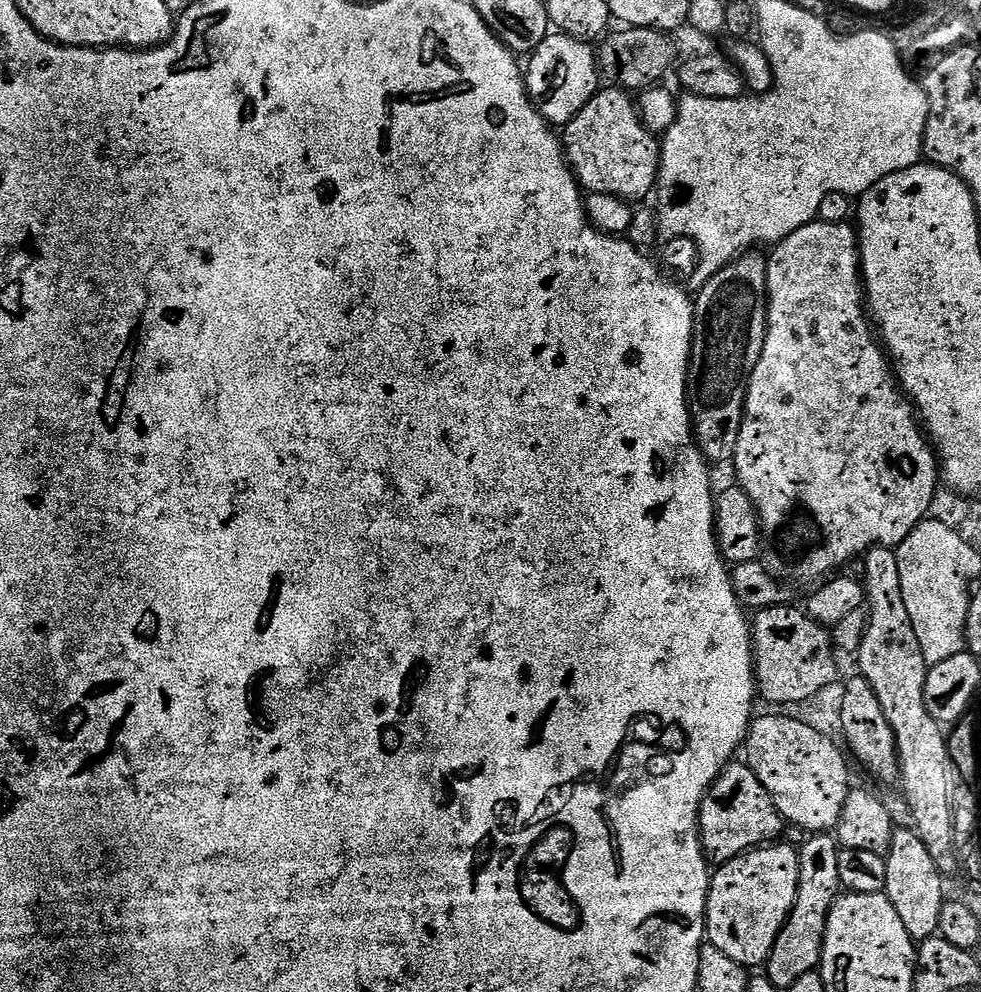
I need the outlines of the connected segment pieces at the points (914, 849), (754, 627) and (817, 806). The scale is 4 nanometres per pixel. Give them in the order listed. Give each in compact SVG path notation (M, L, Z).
M895 829L892 845L886 853L886 886L883 893L890 898L890 902L894 902L894 910L898 910L898 918L902 918L913 941L921 942L939 933L940 911L946 899L944 882L945 877L938 870L934 858L930 858L930 850L926 850L920 835L910 829Z
M793 606L761 608L751 621L752 658L756 669L756 690L761 701L797 706L811 695L838 680L837 653L832 633L812 619L807 611Z
M792 714L757 715L748 729L748 738L742 745L743 751L748 751L748 767L754 770L758 782L766 786L781 817L789 825L797 824L798 827L805 828L805 833L808 834L831 833L848 797L849 761L842 748L840 753L839 747L841 745L835 739L806 726L805 722Z

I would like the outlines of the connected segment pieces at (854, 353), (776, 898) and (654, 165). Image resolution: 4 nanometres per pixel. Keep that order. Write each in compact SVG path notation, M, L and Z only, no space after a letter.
M817 218L817 219L815 219L815 220L813 220L813 221L812 221L812 223L810 223L810 224L807 224L807 225L806 225L806 226L802 226L802 230L794 230L794 234L790 234L790 235L789 235L789 236L787 236L787 238L786 238L786 239L785 239L785 240L781 240L781 241L780 241L780 243L779 243L779 244L777 244L777 245L775 245L775 247L773 247L773 248L772 248L772 249L771 249L771 252L770 252L770 255L769 255L769 256L768 256L768 257L767 257L767 261L768 261L768 325L767 325L767 326L766 326L766 338L765 338L765 339L764 339L764 345L763 345L763 346L762 346L762 358L758 358L758 366L754 366L754 374L753 374L753 375L752 375L752 377L751 377L751 378L750 378L750 382L749 382L749 383L748 383L748 393L747 393L747 394L746 394L746 398L745 398L745 399L744 399L744 417L743 417L743 418L742 418L742 426L741 426L741 427L740 427L740 433L739 433L739 434L738 434L738 446L737 446L737 447L736 447L736 454L735 454L735 457L734 457L734 465L735 465L735 464L736 464L736 480L735 480L735 483L736 483L736 484L737 484L737 485L738 485L738 486L739 486L739 487L740 487L740 489L742 489L742 491L743 491L743 492L745 492L745 494L746 494L746 495L748 495L748 497L749 497L749 498L750 498L750 502L751 502L751 503L752 503L752 504L753 504L753 506L755 506L755 508L756 508L756 516L757 516L757 517L758 517L758 518L759 518L759 519L760 519L760 535L761 535L761 537L762 537L762 540L763 540L763 543L764 543L764 544L765 544L765 545L766 545L766 547L765 547L765 548L764 548L764 549L763 549L763 552L762 552L762 563L763 563L763 565L764 565L764 567L765 567L765 568L767 568L767 569L768 569L768 571L769 571L769 572L771 572L771 573L772 573L772 575L773 575L773 576L775 576L775 577L776 577L776 579L777 579L777 580L779 580L779 581L781 581L781 582L791 582L791 583L792 583L792 584L793 584L793 585L796 585L796 584L808 584L808 583L810 583L810 582L811 582L811 580L816 580L816 579L818 579L818 578L819 578L819 576L822 576L822 577L821 577L821 578L824 578L824 577L827 577L827 576L828 576L828 575L829 575L829 574L832 574L832 573L835 573L835 572L836 572L836 571L837 571L837 570L840 570L840 569L836 569L836 570L835 570L835 568L840 568L840 567L842 567L842 566L843 566L843 564L848 564L848 563L850 563L850 562L851 562L851 560L852 560L852 559L854 559L854 558L855 558L855 556L857 556L857 558L860 558L860 557L863 557L863 556L864 556L864 555L865 555L865 553L867 553L867 551L868 551L868 549L870 549L870 548L874 548L874 547L877 547L877 546L879 546L879 547L882 547L882 548L890 548L890 549L895 549L895 548L896 548L896 547L897 547L897 546L898 546L898 545L900 545L900 543L901 543L901 542L903 542L903 541L904 541L904 540L905 540L905 539L906 539L906 537L908 537L908 536L909 536L909 535L910 535L910 533L911 533L911 532L912 532L912 530L913 530L913 528L915 528L915 527L916 527L916 525L917 525L917 524L919 524L919 523L920 523L920 521L921 521L921 520L923 520L923 519L925 519L925 517L927 517L927 515L928 515L928 507L929 507L929 506L930 506L930 504L931 504L931 500L932 500L932 499L934 499L934 497L935 497L935 494L936 494L936 492L937 492L937 489L938 489L938 457L937 457L937 455L936 455L936 453L935 453L935 451L934 451L934 449L933 449L933 447L932 447L932 445L931 445L931 443L929 443L929 441L928 441L928 440L927 440L927 439L926 439L926 433L925 433L925 431L924 431L924 429L923 429L923 427L922 427L922 424L921 424L921 421L920 421L920 420L919 420L919 419L918 419L918 416L917 416L917 413L916 413L916 412L915 412L915 411L914 411L914 405L913 405L913 403L912 403L912 401L911 401L911 400L909 400L909 399L908 399L908 397L907 397L907 396L905 396L905 395L904 395L904 393L903 393L903 391L902 391L902 389L901 389L901 387L900 387L900 385L899 385L899 383L898 383L898 381L897 381L897 378L896 378L896 374L895 374L895 372L893 372L893 371L892 371L892 366L891 366L891 363L890 363L890 361L889 361L889 359L888 359L888 357L887 357L887 355L886 355L886 353L885 353L885 351L884 351L884 349L883 349L883 347L882 347L882 345L881 345L881 343L880 343L880 341L879 341L879 339L878 339L878 336L877 336L877 333L876 333L876 332L875 332L875 331L874 331L874 325L873 325L873 323L872 323L872 321L871 321L871 319L870 319L870 317L869 317L869 314L868 314L868 310L867 310L867 307L866 307L866 297L865 297L865 294L864 294L864 290L863 290L863 287L862 287L862 273L861 273L861 270L860 270L860 241L859 241L859 239L858 239L858 232L857 232L857 229L856 229L856 228L855 228L855 227L853 227L853 225L852 225L852 224L851 224L851 223L848 223L848 222L841 222L841 223L838 223L838 224L827 224L827 223L826 223L826 222L822 222L822 221L821 221L821 220L820 220L820 219L818 219L818 218Z
M773 842L750 852L743 852L738 858L719 865L711 873L708 885L708 909L704 915L706 921L706 940L713 944L722 954L734 958L734 962L744 965L749 970L767 965L772 947L792 913L792 907L798 894L798 878L800 877L800 853L788 844Z
M604 86L580 113L562 128L569 168L585 193L597 192L640 202L656 186L660 169L660 140L640 121L637 101L619 86Z

